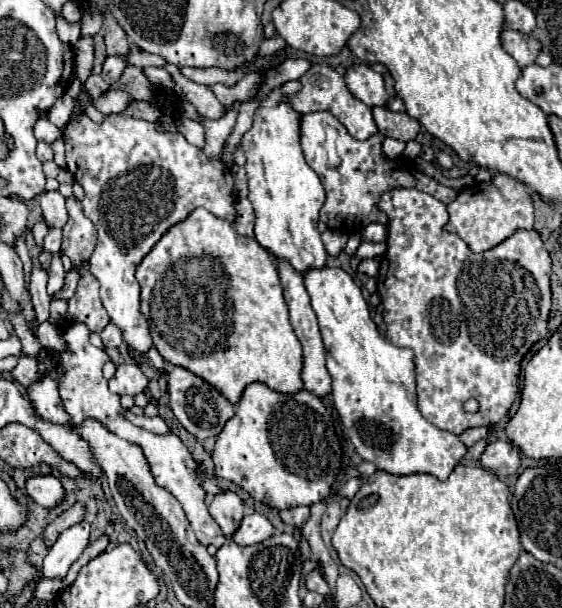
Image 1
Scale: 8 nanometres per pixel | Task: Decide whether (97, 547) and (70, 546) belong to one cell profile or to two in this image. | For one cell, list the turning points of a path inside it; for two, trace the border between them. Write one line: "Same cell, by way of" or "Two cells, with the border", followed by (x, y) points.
Two cells, with the border (62, 580), (68, 573), (69, 567), (81, 556), (85, 547), (90, 543)

